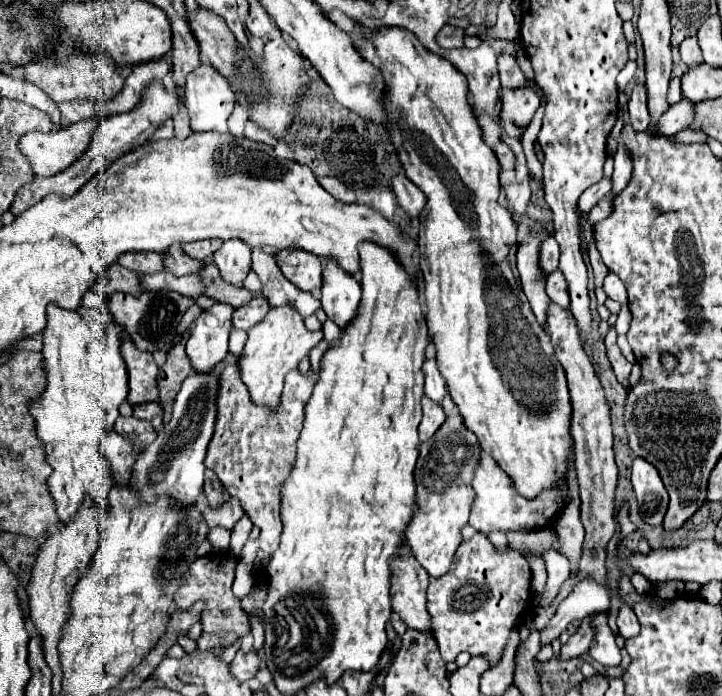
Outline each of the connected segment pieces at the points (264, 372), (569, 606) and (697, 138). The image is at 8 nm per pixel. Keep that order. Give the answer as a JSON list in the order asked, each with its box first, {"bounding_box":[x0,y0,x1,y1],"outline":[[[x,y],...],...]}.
[{"bounding_box":[238,305,322,407],"outline":[[[292,305],[270,307],[262,323],[248,331],[246,347],[238,359],[242,381],[246,383],[250,397],[256,405],[278,407],[284,385],[284,375],[298,365],[300,359],[308,357],[310,349],[322,341],[322,331],[310,331],[304,325],[302,315]]]},{"bounding_box":[540,579,612,647],"outline":[[[592,579],[580,581],[572,589],[572,593],[558,605],[556,615],[550,619],[550,623],[546,623],[546,627],[542,629],[540,647],[552,645],[552,641],[560,637],[558,633],[566,629],[566,623],[582,620],[592,614],[593,610],[608,611],[610,597],[612,597],[612,591],[608,585],[598,585]]]},{"bounding_box":[674,129,706,143],"outline":[[[684,129],[682,133],[674,135],[674,143],[704,143],[706,140],[706,134],[701,133],[701,131],[692,131],[692,129]]]}]

